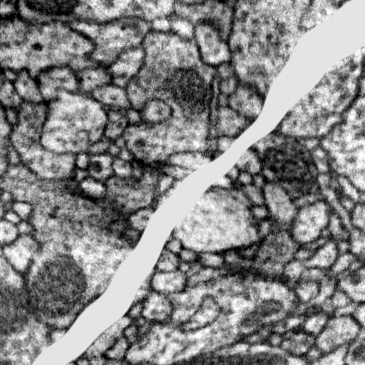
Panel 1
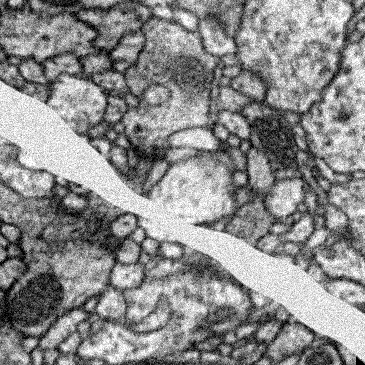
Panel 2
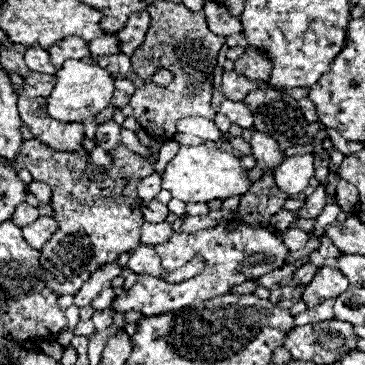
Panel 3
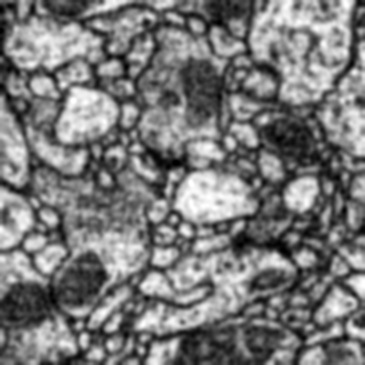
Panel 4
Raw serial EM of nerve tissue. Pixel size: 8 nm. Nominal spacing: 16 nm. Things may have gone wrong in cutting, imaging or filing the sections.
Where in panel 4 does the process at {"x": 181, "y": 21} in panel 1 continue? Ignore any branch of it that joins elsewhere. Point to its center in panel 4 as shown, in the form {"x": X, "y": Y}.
{"x": 196, "y": 24}

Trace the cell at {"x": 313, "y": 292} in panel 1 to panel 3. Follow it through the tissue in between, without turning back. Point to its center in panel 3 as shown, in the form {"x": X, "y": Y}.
{"x": 295, "y": 240}

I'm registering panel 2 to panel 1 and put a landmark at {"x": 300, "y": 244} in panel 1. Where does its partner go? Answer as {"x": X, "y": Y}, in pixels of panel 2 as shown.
{"x": 275, "y": 218}

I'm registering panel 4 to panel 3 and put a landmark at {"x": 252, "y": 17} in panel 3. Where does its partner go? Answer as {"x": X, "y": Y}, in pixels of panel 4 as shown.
{"x": 256, "y": 37}

